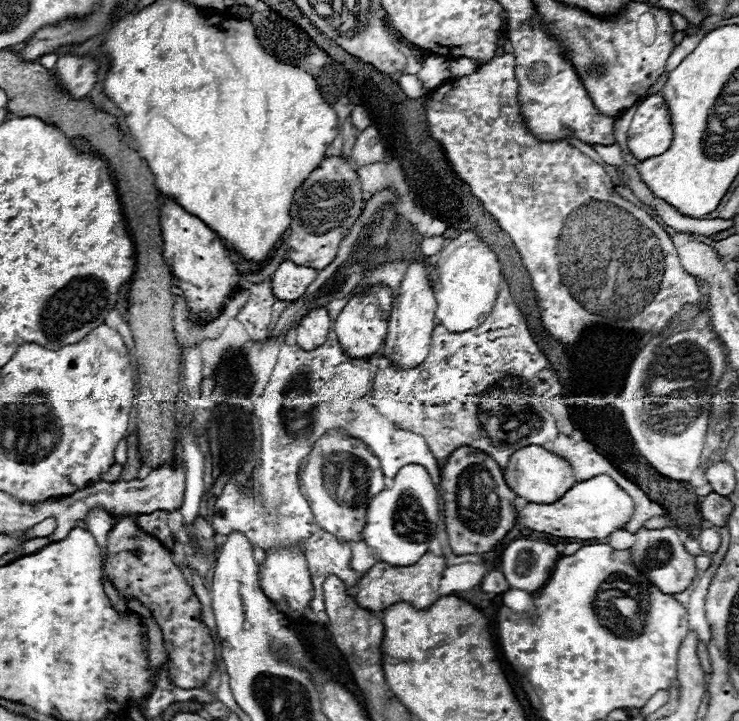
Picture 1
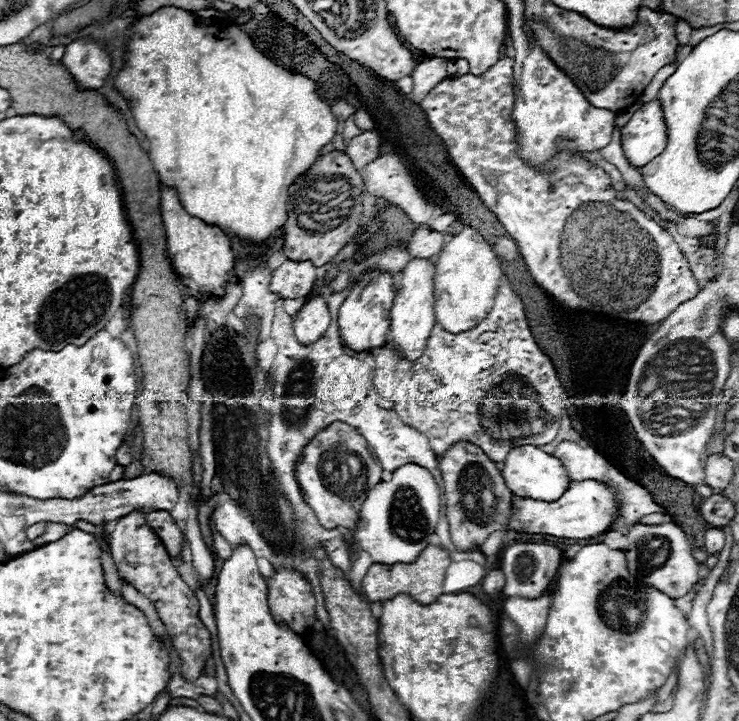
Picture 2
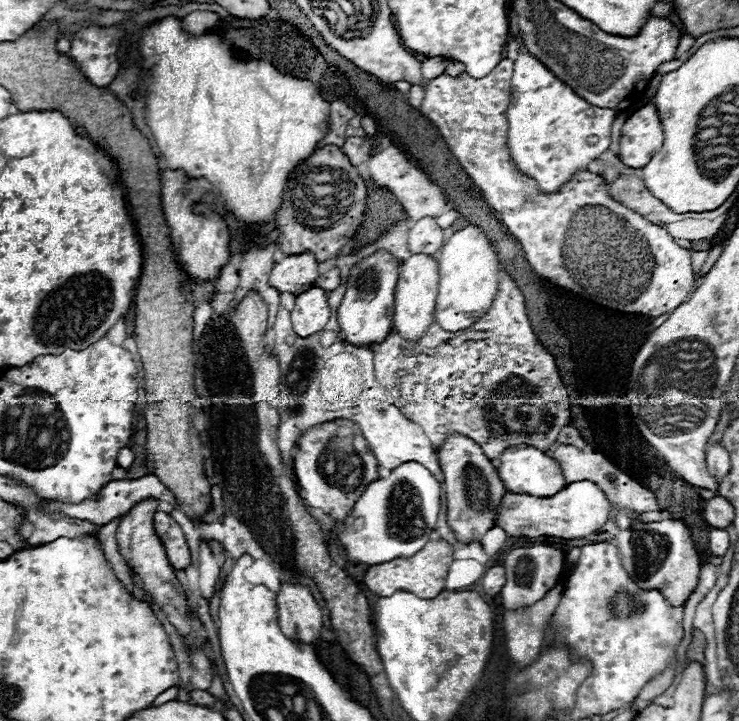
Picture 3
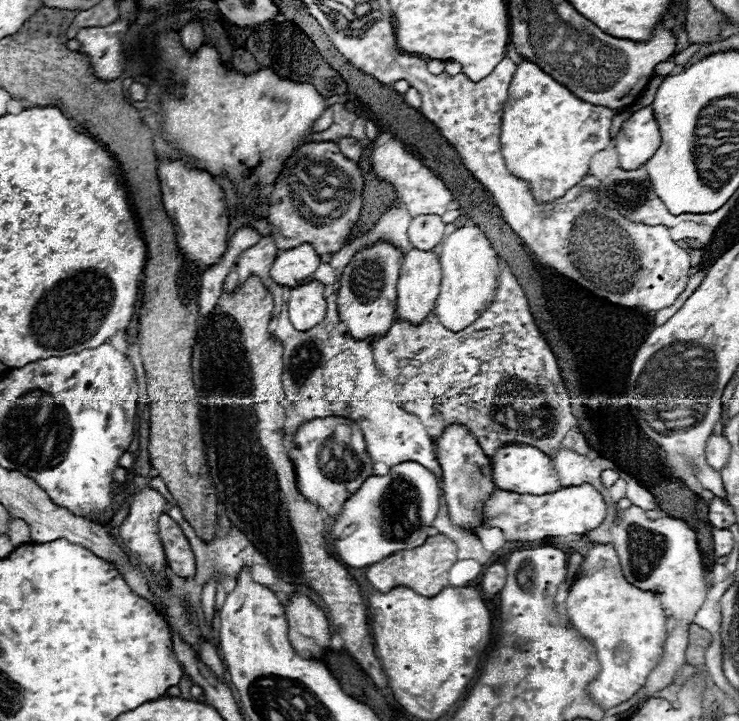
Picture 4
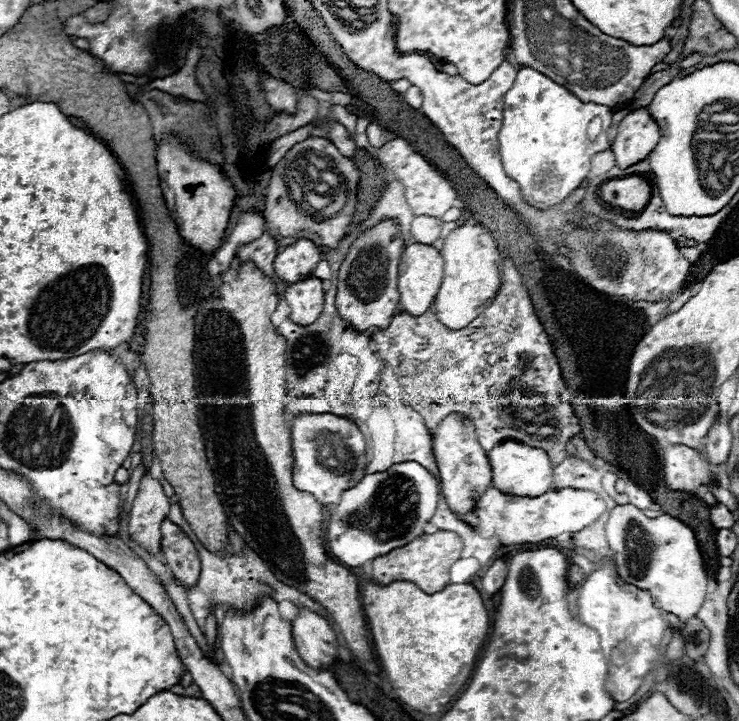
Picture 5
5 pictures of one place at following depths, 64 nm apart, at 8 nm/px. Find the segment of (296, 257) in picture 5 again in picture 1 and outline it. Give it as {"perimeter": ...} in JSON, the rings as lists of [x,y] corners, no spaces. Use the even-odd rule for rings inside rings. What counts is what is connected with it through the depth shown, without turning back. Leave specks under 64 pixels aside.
{"perimeter":[[[286,260],[278,266],[278,270],[272,276],[272,292],[278,300],[286,300],[286,302],[296,300],[306,292],[308,284],[316,278],[316,274],[318,272],[314,268],[298,266]]]}

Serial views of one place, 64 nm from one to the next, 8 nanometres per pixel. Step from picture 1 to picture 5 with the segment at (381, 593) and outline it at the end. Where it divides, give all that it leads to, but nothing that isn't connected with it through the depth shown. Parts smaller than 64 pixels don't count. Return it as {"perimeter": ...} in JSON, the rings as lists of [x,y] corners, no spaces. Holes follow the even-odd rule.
{"perimeter":[[[438,530],[436,534],[424,534],[418,540],[410,542],[402,548],[396,548],[394,552],[388,552],[386,556],[380,556],[378,560],[374,560],[372,562],[372,580],[380,586],[388,586],[396,580],[412,582],[422,592],[434,594],[450,584],[448,572],[450,572],[450,566],[460,558],[460,552],[462,552],[462,540],[454,532]]]}

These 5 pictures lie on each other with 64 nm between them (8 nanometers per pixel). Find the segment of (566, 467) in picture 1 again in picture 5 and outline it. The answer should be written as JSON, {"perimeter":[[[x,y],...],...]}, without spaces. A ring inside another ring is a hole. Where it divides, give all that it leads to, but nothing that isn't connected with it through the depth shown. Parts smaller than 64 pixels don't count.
{"perimeter":[[[506,440],[488,452],[488,460],[492,466],[492,486],[500,492],[516,496],[540,496],[552,490],[552,464],[548,460],[548,454],[540,448]]]}

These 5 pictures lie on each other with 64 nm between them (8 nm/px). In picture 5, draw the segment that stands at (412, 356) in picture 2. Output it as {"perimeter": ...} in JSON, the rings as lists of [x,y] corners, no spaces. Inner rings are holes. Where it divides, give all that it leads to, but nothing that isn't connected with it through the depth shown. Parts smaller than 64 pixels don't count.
{"perimeter":[[[410,244],[402,252],[400,260],[400,276],[398,276],[398,292],[400,292],[400,302],[398,302],[398,312],[408,312],[412,316],[424,314],[440,288],[444,274],[444,260],[440,252],[434,246],[422,246],[422,244]]]}

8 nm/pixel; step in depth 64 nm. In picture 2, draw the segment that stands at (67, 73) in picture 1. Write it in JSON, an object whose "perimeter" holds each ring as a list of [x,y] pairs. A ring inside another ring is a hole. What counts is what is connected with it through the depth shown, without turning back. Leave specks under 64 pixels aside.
{"perimeter":[[[78,38],[66,46],[64,58],[60,62],[66,66],[78,88],[96,90],[110,74],[110,54],[98,42],[84,40],[86,38]]]}

